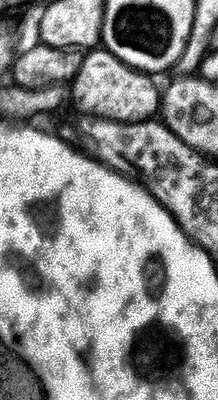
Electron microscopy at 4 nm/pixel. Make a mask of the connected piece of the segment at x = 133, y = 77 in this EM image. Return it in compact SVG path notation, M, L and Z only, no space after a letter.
M92 50L85 55L82 70L78 70L70 89L74 104L76 102L83 113L129 124L151 120L161 111L162 88L152 80L155 79L149 73L122 63L113 52Z

